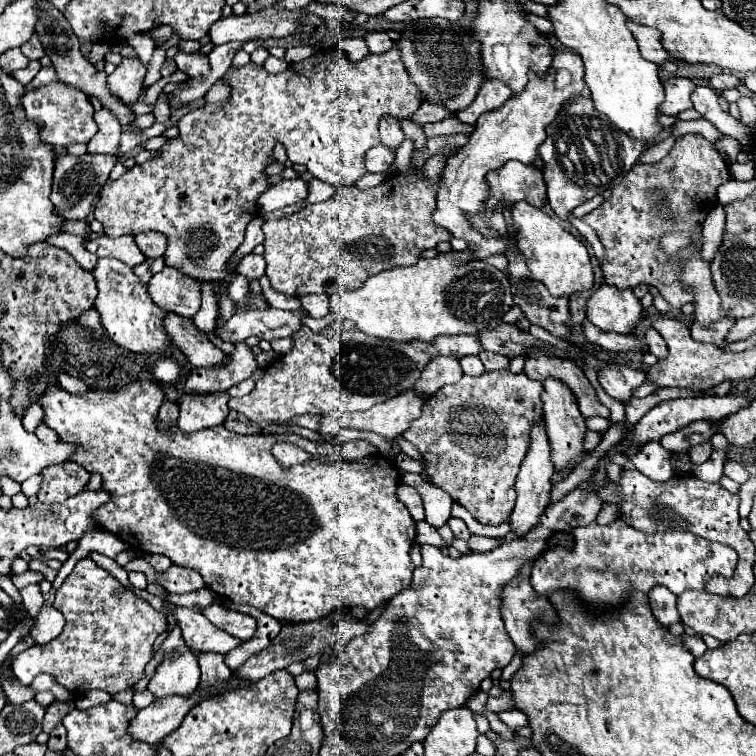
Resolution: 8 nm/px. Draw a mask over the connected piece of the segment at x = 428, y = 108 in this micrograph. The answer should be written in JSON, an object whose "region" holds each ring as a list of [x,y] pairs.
{"region":[[[425,102],[425,104],[421,104],[417,108],[417,112],[409,120],[417,122],[419,126],[423,126],[427,122],[439,122],[439,120],[443,120],[447,116],[451,116],[451,114],[449,114],[449,110],[445,110],[445,106],[433,106],[433,104]]]}

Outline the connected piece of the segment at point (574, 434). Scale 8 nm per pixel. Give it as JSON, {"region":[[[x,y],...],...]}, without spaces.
{"region":[[[547,378],[543,382],[543,420],[547,426],[547,436],[553,448],[553,462],[555,462],[555,470],[561,470],[563,466],[567,466],[571,460],[579,458],[585,454],[583,450],[583,436],[585,436],[585,418],[579,412],[577,406],[577,398],[575,394],[559,380],[555,378]]]}

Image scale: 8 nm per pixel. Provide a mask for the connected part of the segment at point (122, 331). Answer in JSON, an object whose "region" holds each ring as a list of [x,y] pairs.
{"region":[[[99,258],[91,274],[99,290],[95,306],[101,314],[101,324],[115,344],[131,352],[161,352],[171,346],[169,336],[161,330],[161,318],[165,316],[165,310],[153,304],[147,286],[137,282],[137,276],[129,266],[117,262],[115,258]]]}

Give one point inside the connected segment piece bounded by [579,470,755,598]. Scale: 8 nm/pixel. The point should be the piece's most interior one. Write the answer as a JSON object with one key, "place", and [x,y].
{"place":[683,503]}

